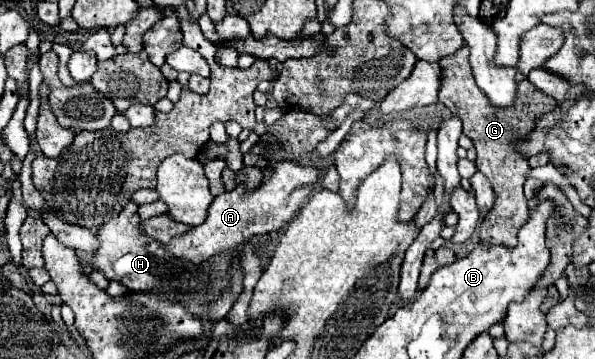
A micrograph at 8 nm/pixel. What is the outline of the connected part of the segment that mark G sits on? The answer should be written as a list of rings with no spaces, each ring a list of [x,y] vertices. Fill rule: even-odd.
[[[458,49],[456,55],[450,55],[448,59],[440,61],[442,67],[442,89],[440,89],[440,103],[444,103],[454,115],[458,115],[464,123],[464,135],[472,139],[474,149],[478,153],[476,157],[476,167],[482,171],[492,189],[494,189],[494,205],[488,211],[482,229],[480,229],[480,243],[484,247],[494,247],[494,245],[504,245],[508,249],[516,247],[518,243],[518,229],[528,221],[528,201],[522,193],[522,185],[526,181],[526,175],[530,173],[528,161],[516,153],[516,141],[526,137],[536,123],[536,117],[552,111],[556,107],[556,101],[536,87],[528,87],[528,81],[524,79],[518,85],[518,95],[516,103],[508,109],[498,109],[494,107],[488,97],[478,89],[474,75],[470,71],[468,63],[468,51]]]

